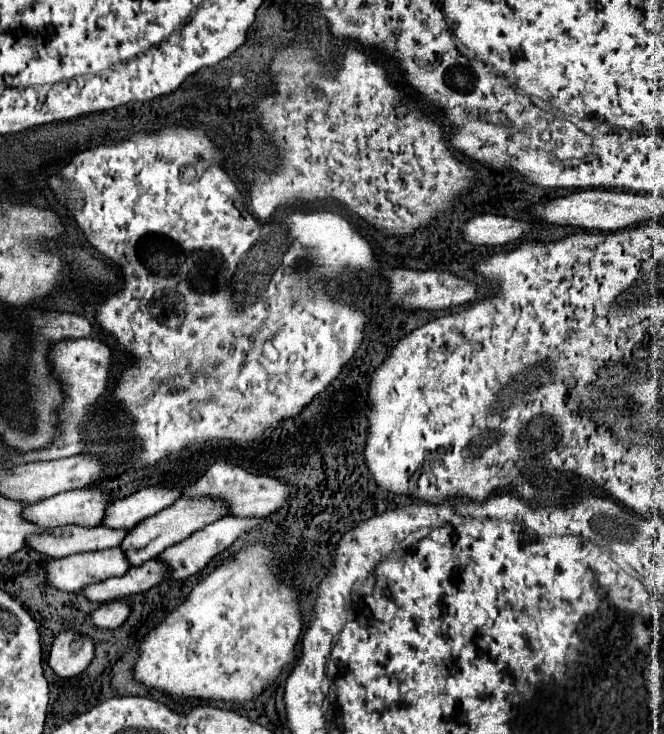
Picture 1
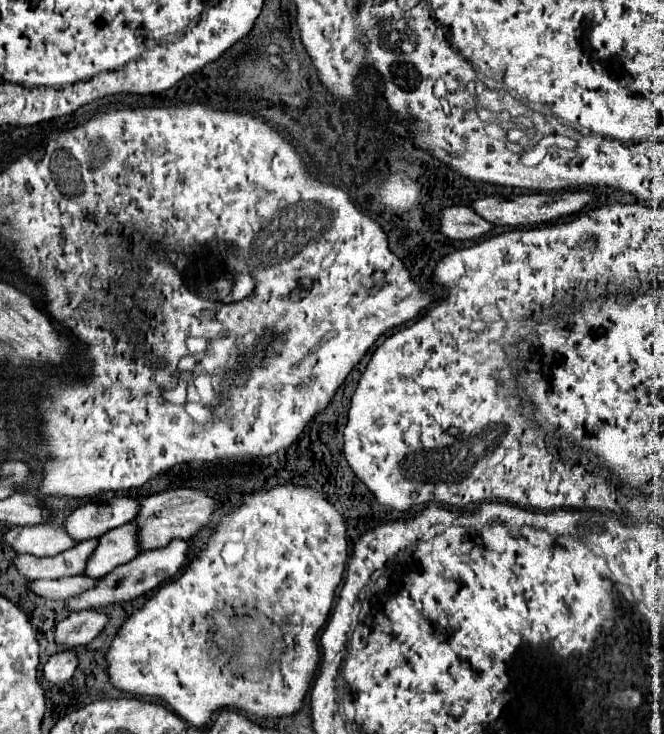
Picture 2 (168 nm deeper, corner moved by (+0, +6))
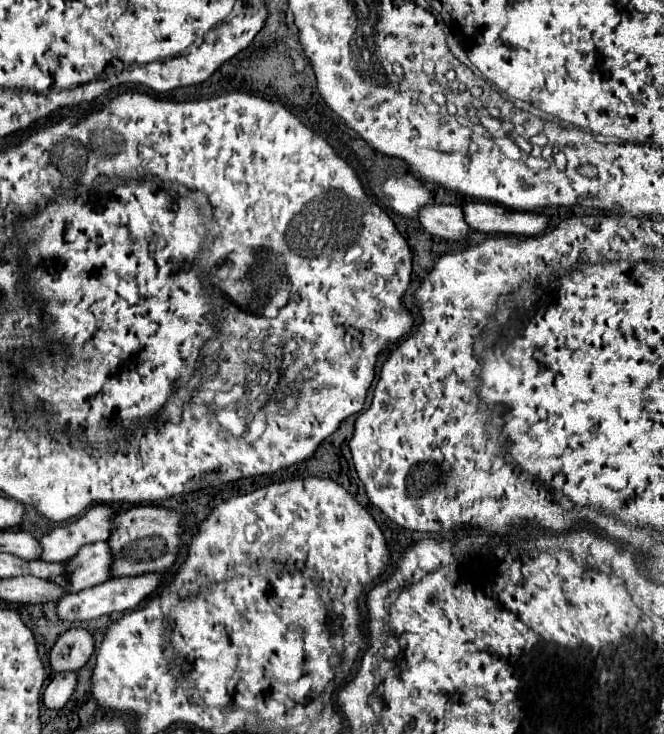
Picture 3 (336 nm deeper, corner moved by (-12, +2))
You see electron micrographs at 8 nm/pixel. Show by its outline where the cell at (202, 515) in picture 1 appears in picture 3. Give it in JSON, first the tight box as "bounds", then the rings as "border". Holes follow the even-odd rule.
{"bounds":[48,542,112,592],"border":[[[94,542],[88,546],[82,546],[78,554],[68,558],[64,564],[64,574],[48,578],[56,586],[64,588],[66,592],[80,592],[84,588],[102,584],[110,580],[110,566],[112,558],[108,554],[106,542]]]}

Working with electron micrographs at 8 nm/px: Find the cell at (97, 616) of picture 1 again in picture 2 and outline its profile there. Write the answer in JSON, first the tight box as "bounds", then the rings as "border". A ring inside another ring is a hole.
{"bounds":[56,610,110,648],"border":[[[80,610],[56,626],[56,642],[62,648],[78,648],[92,642],[108,624],[110,616],[98,610]]]}

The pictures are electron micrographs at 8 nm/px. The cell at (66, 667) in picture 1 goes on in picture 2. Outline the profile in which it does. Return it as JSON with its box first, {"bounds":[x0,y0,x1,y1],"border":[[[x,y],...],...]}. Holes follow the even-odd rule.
{"bounds":[44,650,78,684],"border":[[[62,650],[60,654],[50,656],[50,660],[44,666],[44,678],[48,678],[50,682],[58,684],[58,682],[66,682],[72,678],[74,670],[78,666],[78,656],[74,650]]]}

